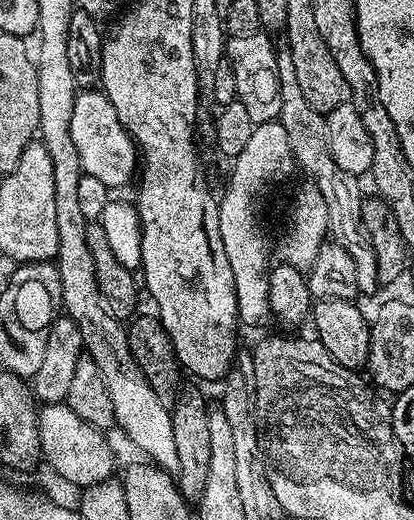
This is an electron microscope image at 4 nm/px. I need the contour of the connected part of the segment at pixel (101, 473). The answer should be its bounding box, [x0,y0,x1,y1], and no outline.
[39,403,113,487]

